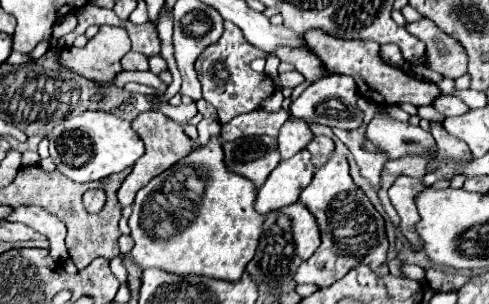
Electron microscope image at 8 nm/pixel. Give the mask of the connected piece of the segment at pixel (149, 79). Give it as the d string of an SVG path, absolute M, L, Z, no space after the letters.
M150 70L148 72L120 72L120 76L114 78L114 84L120 86L120 88L126 82L142 82L146 86L152 86L154 90L158 90L158 96L164 96L164 92L167 89L167 85L156 74L152 74Z

